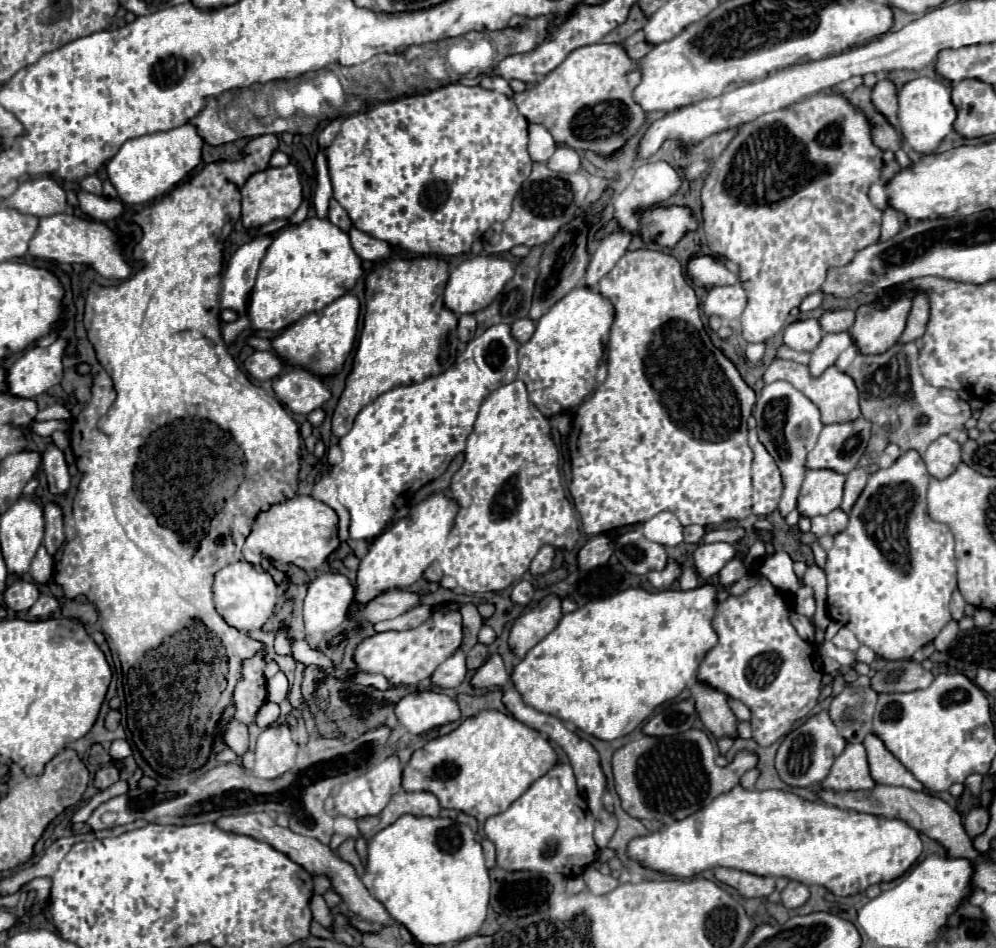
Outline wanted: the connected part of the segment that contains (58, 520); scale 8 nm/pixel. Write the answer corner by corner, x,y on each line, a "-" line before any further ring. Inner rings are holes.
47,504
43,508
45,514
45,548
51,556
65,544
65,534
63,534
63,514
57,504

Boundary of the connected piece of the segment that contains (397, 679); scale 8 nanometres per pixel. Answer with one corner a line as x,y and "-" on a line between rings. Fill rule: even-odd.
435,612
431,620
405,632
379,632
365,638
355,652
355,662
361,670
379,672
395,686
409,686
427,680
437,666
447,660
461,646
461,614
459,612

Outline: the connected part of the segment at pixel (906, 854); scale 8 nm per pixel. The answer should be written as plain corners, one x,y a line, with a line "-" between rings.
735,786
729,794
717,796
697,814
673,822
663,830
631,840
629,856
643,866
667,872
679,878
691,878
707,868
727,866
759,876
783,876
801,884
825,886
835,896
853,896
865,892
871,884
891,882
905,874
923,850
921,834
905,820
843,810
823,802
809,802
785,790
745,790

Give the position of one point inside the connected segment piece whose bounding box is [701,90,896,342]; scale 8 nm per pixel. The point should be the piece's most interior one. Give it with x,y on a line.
787,200

